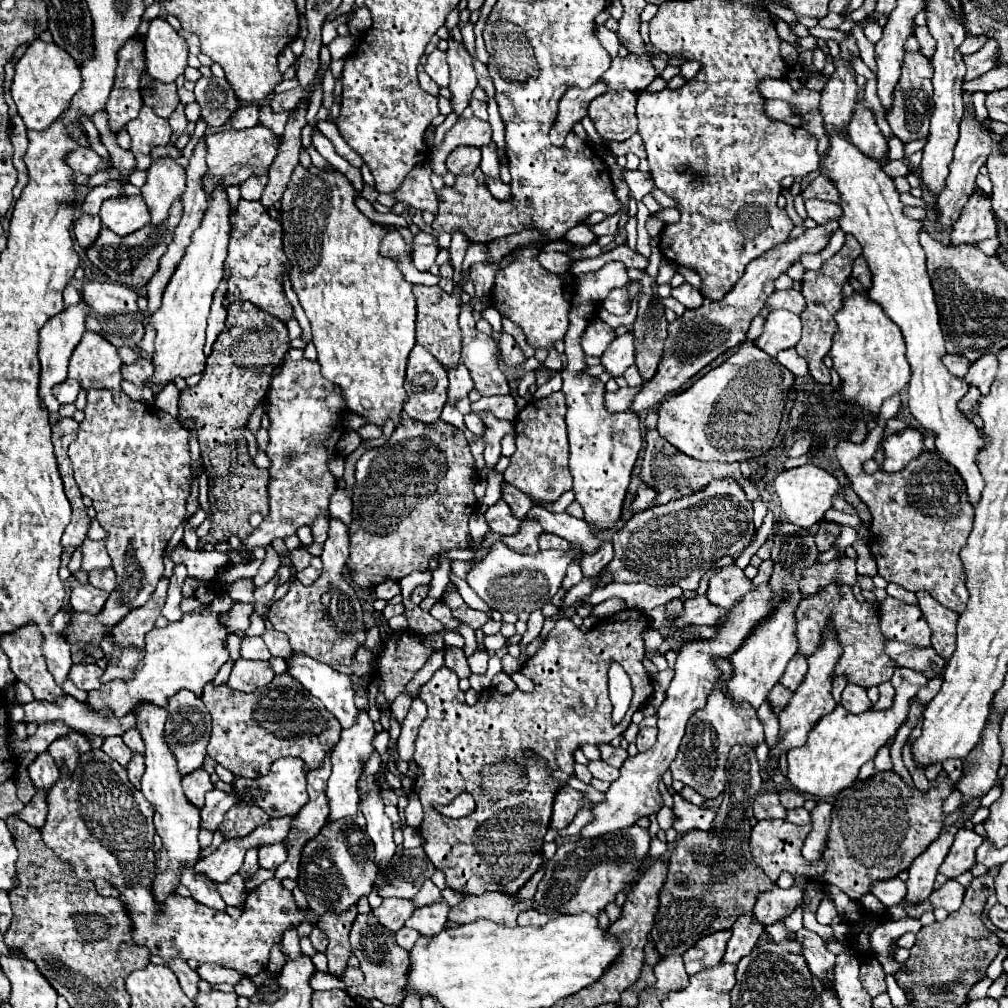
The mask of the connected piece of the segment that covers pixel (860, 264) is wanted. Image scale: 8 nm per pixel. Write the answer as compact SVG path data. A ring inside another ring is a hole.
M859 255L859 257L855 259L855 263L853 263L853 277L855 277L865 289L869 289L869 283L871 283L871 271L869 271L867 261L865 261L863 255Z

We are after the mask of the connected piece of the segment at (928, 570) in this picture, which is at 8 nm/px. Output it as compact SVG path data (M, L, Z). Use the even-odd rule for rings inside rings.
M841 441L835 453L855 493L873 515L869 549L877 561L879 575L907 591L927 591L943 607L963 613L969 593L965 589L959 551L965 547L973 523L973 507L967 499L965 481L953 465L929 449L913 459L901 473L879 471L877 477L869 477L863 473L863 453L851 451L851 445L849 441Z

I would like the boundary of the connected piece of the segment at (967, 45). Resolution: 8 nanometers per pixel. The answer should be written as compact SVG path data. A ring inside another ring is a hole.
M967 35L967 39L961 43L959 51L961 51L961 55L971 55L971 53L979 51L983 45L985 45L985 39L977 39L973 35Z

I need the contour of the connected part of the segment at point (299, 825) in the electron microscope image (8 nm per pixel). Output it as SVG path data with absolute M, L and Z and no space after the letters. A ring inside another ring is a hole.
M325 757L325 763L321 771L309 771L307 773L307 793L309 793L309 803L301 807L297 817L291 823L289 837L287 837L287 851L289 857L287 861L277 867L275 877L279 879L297 879L299 875L299 861L301 861L301 851L305 843L313 841L321 827L327 823L329 815L329 805L325 803L325 783L329 779L329 757Z

